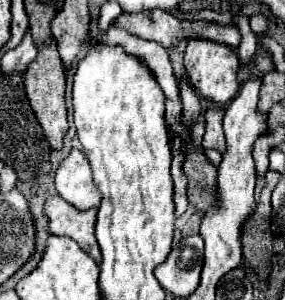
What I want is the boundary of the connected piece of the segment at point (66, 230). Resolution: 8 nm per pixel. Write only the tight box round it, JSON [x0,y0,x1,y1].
[44,196,100,262]

